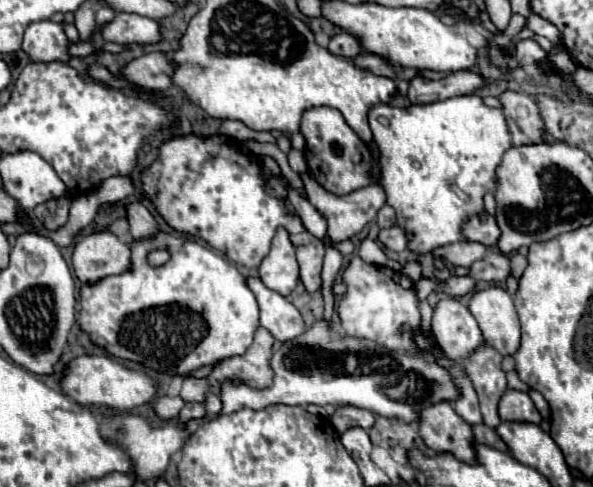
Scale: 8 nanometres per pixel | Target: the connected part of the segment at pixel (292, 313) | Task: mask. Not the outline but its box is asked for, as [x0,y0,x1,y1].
[246,277,306,341]

